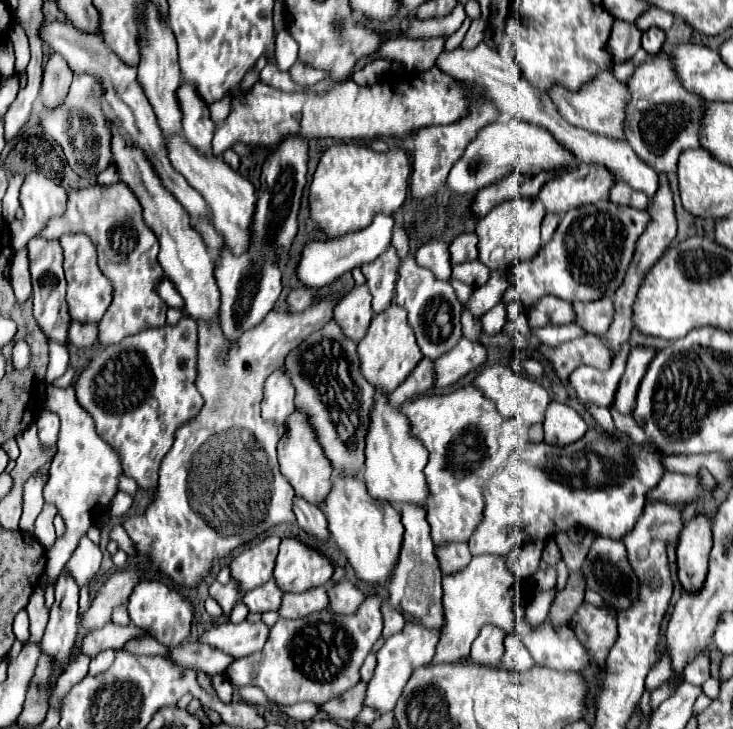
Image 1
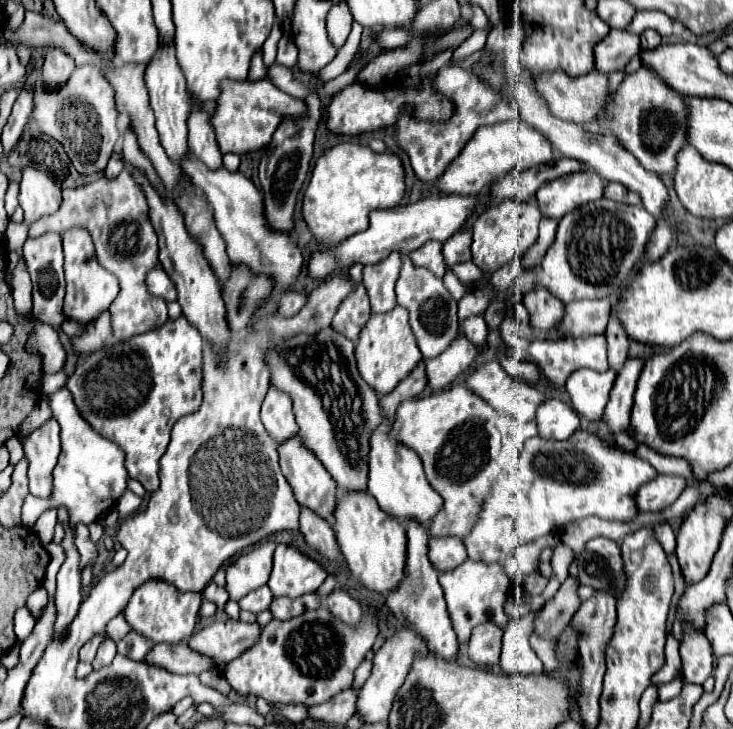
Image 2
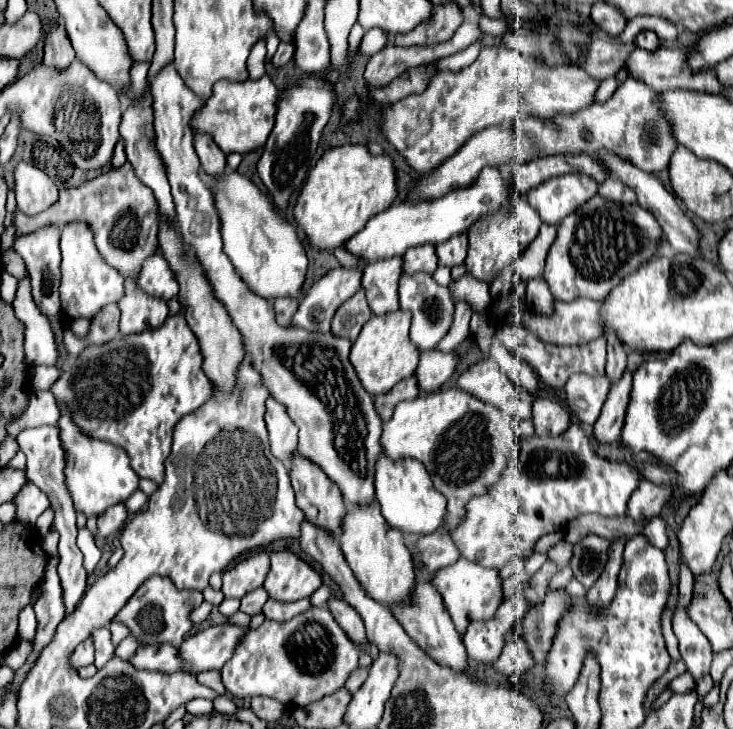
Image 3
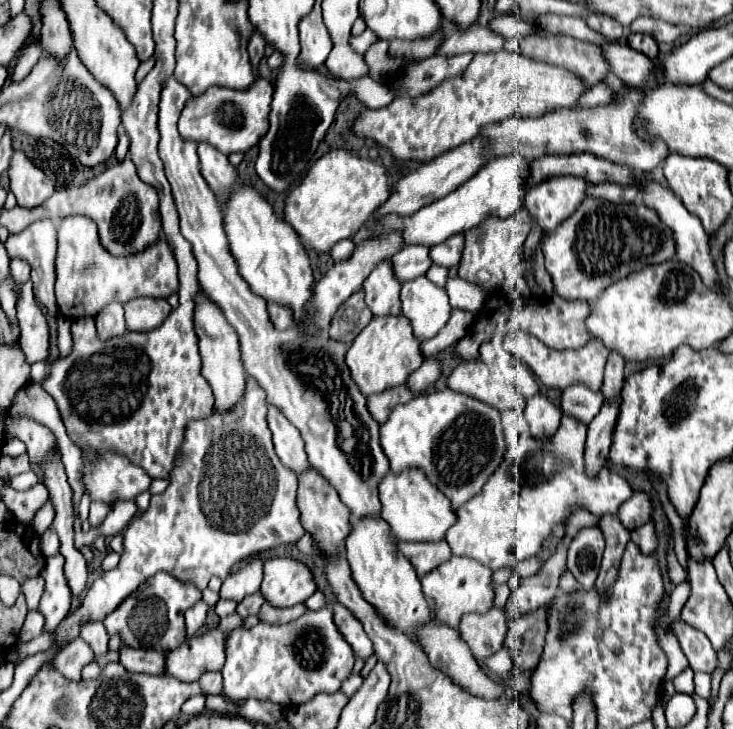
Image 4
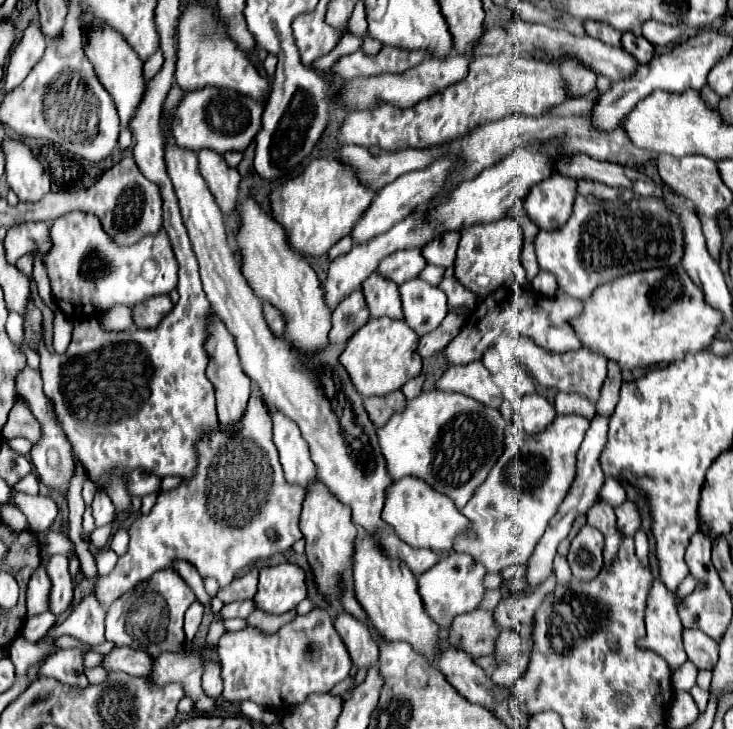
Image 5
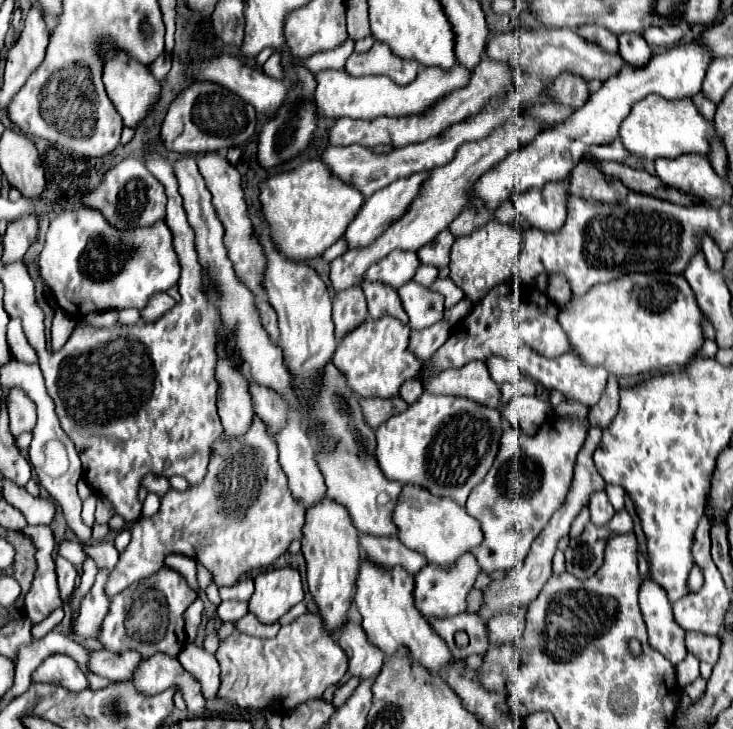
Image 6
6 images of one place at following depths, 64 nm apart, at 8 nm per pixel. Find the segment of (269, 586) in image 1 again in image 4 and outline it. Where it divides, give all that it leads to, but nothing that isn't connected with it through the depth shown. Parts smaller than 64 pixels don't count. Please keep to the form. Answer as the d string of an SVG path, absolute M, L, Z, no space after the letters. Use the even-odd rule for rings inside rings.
M260 592L252 594L252 596L246 596L240 604L238 604L238 614L240 616L250 616L250 614L258 614L260 612L260 606L264 604L264 596Z

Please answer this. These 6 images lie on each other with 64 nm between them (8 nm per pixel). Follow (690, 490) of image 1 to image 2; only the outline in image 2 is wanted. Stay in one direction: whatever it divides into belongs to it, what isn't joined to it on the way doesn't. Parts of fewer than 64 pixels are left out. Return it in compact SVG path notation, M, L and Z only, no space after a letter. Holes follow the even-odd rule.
M658 474L652 482L644 484L640 488L640 494L636 496L636 502L640 504L640 512L660 512L672 502L678 500L678 496L684 492L686 480L682 476L672 474Z

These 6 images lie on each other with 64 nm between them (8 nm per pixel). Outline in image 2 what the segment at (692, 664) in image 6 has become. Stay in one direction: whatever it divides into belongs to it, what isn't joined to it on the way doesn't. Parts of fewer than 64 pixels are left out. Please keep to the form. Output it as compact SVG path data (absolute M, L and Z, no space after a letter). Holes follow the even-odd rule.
M674 678L672 682L658 686L658 700L664 702L664 700L674 698L680 692L680 686L682 686L682 678Z

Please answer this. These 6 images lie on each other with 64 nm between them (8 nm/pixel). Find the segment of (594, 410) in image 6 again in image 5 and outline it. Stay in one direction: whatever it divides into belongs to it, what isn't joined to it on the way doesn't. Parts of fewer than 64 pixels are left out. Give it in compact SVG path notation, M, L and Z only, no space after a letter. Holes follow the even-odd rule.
M608 362L608 376L604 380L600 398L598 398L598 412L600 414L612 414L612 410L616 408L618 402L618 392L620 392L620 384L622 384L622 370L618 366L618 362Z

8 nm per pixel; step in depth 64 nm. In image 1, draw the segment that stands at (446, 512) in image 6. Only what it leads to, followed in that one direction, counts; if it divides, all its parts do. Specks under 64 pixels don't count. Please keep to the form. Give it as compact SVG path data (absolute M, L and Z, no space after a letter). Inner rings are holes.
M376 388L374 404L370 410L370 426L366 434L366 468L364 468L364 480L368 486L370 496L378 500L388 500L392 504L396 502L416 502L426 504L426 480L424 480L424 466L428 462L428 450L420 444L420 440L412 434L412 424L408 418L400 412L400 408L394 408L388 402L386 392Z

